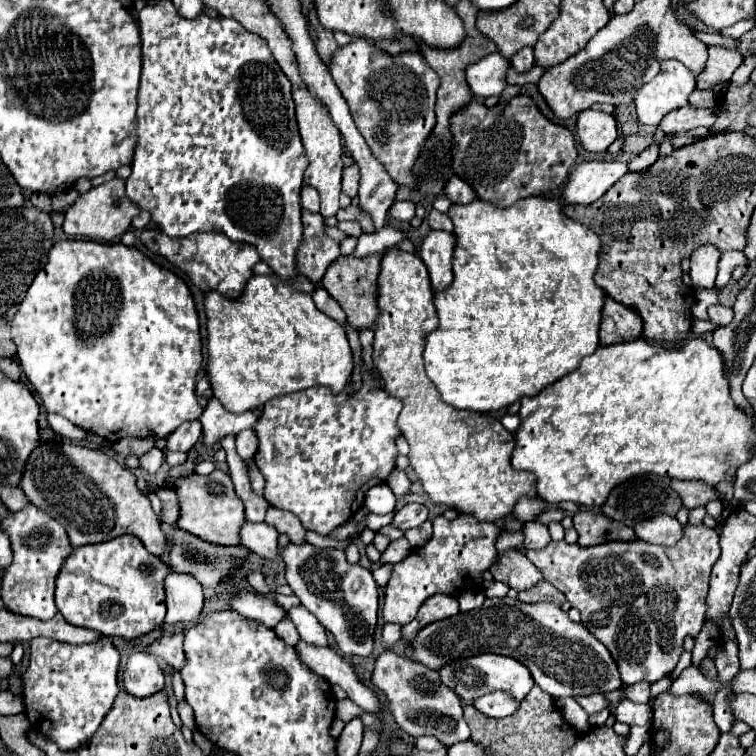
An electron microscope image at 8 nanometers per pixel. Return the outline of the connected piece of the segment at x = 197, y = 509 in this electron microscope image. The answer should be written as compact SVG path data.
M213 470L207 476L191 474L183 476L181 480L173 482L175 494L179 498L179 520L177 526L205 542L217 544L217 546L237 546L239 544L239 526L245 520L245 508L241 500L237 498L231 478L223 470Z

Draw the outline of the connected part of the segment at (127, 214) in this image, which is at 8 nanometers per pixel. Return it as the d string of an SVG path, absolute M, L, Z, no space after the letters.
M113 178L111 182L95 186L75 200L75 204L65 212L63 230L69 238L91 238L91 240L109 242L125 234L127 228L131 226L131 220L137 214L139 214L137 204L133 204L125 194L125 182L119 178Z

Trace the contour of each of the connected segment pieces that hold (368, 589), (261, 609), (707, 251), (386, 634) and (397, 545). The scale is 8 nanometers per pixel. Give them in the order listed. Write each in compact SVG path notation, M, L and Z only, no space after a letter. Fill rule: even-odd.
M309 542L287 544L281 550L281 558L287 566L285 580L293 594L335 636L339 650L347 656L369 656L379 608L379 592L371 572L359 564L349 564L341 550L315 548Z
M249 590L233 592L231 608L249 620L263 622L269 628L275 628L283 618L287 618L287 610L279 602L267 596L257 596L255 592Z
M701 246L691 256L691 272L689 274L691 274L691 280L695 286L701 286L701 288L715 286L719 256L721 256L721 252L713 246Z
M385 624L383 626L383 642L385 646L393 646L401 638L401 626L399 624Z
M407 538L393 540L393 542L389 544L389 548L381 554L379 564L397 564L397 562L401 562L405 556L409 556L409 552L411 552L411 546L409 546Z

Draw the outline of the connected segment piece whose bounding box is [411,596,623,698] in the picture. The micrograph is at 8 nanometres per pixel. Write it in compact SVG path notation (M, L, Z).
M485 598L483 606L473 612L459 612L457 616L433 622L417 632L417 638L413 640L413 652L415 660L425 664L427 668L439 670L441 666L465 658L465 656L477 656L483 652L495 652L503 656L511 656L519 662L523 662L535 684L541 686L551 696L587 696L593 692L611 692L617 690L623 682L617 672L617 664L613 664L613 658L609 656L609 650L589 632L583 628L583 624L575 624L569 620L567 612L563 612L555 604L525 604L517 598Z

